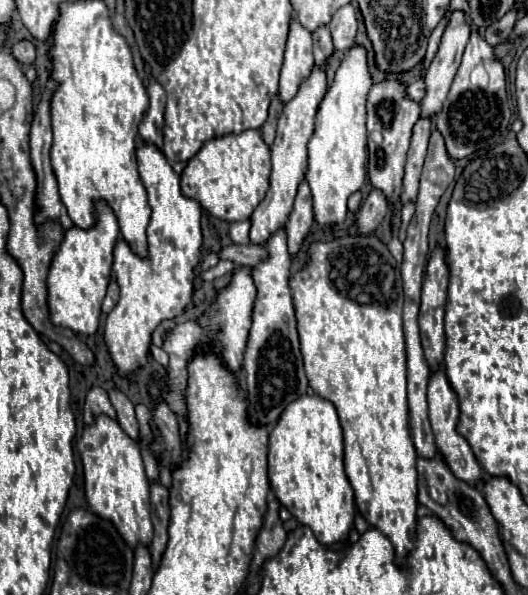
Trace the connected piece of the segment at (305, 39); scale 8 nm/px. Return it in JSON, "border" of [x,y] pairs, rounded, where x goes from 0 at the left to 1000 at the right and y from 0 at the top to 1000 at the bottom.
{"border":[[[553,29],[538,86],[538,109],[530,123],[530,153],[538,173],[557,163],[557,153],[564,153],[564,139],[572,139],[580,126],[587,126],[587,113],[595,113],[591,55],[572,45],[561,29]]]}

